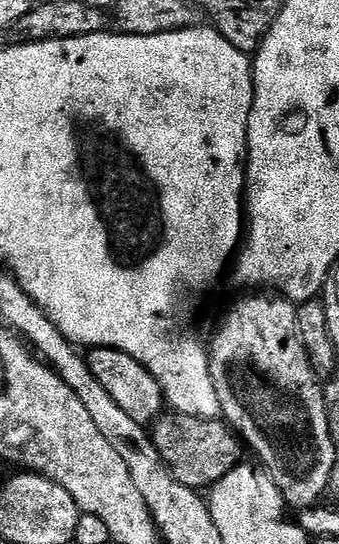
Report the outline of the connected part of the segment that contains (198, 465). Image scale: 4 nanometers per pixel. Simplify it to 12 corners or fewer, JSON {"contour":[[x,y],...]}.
{"contour":[[165,412],[151,437],[198,492],[242,461],[224,420]]}

